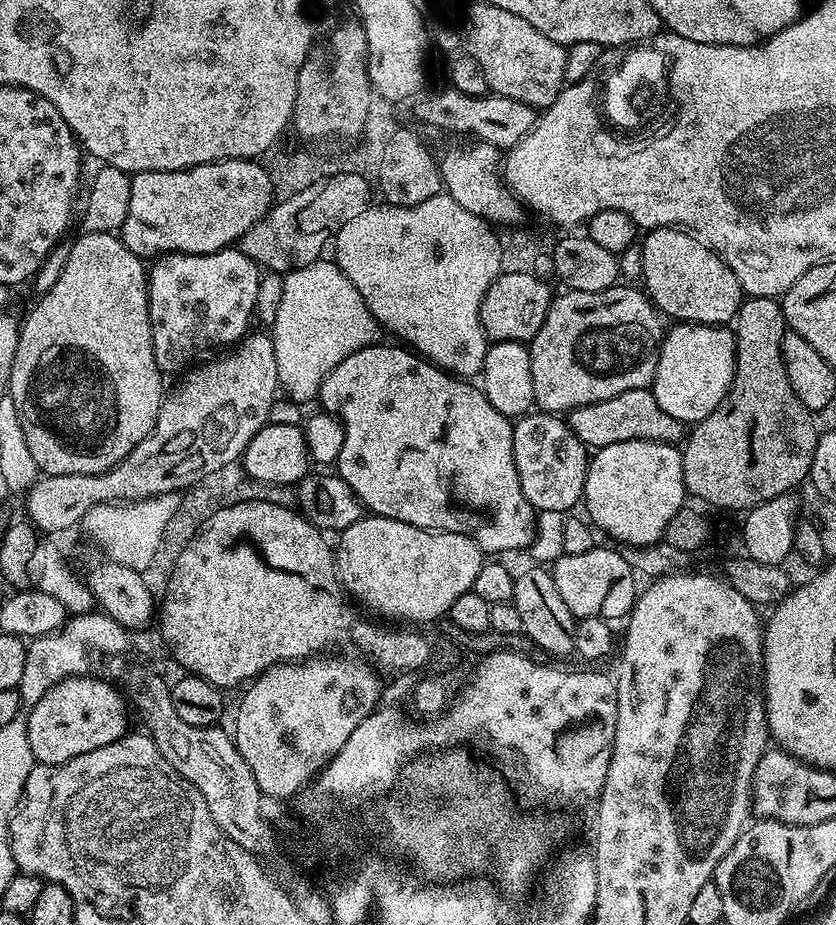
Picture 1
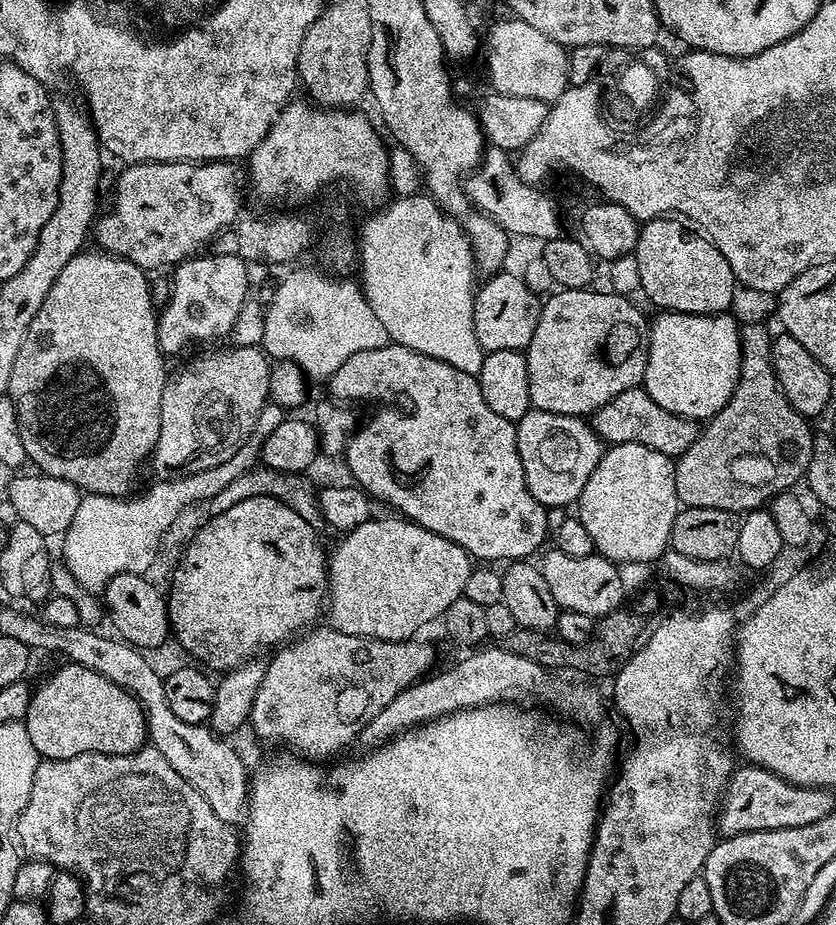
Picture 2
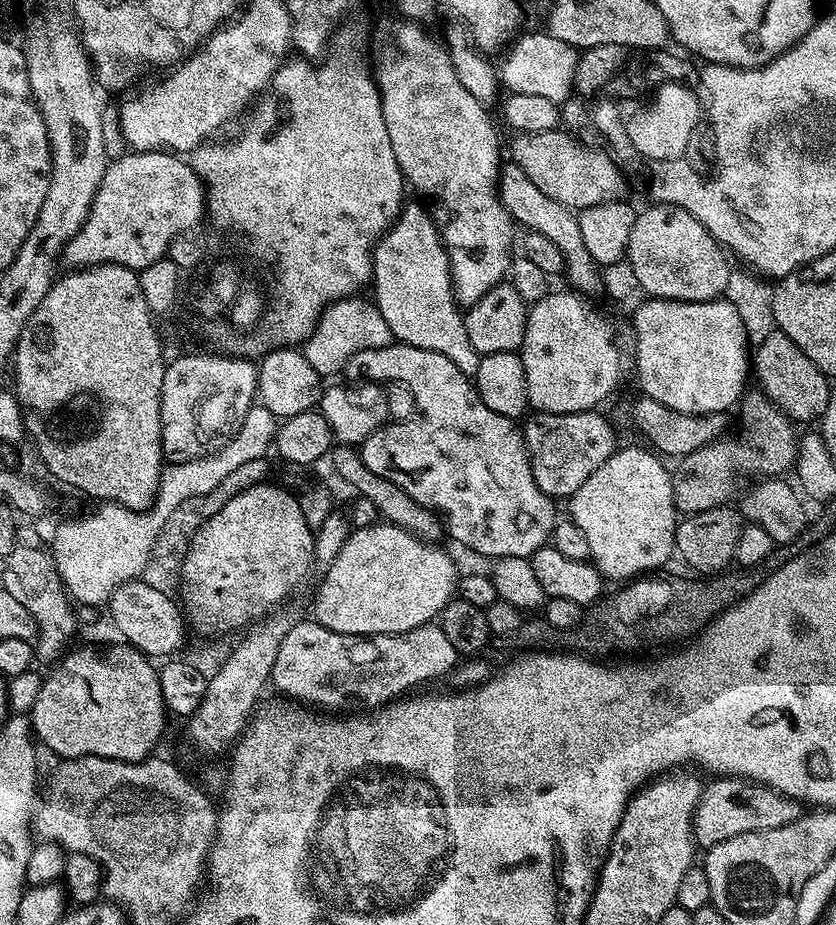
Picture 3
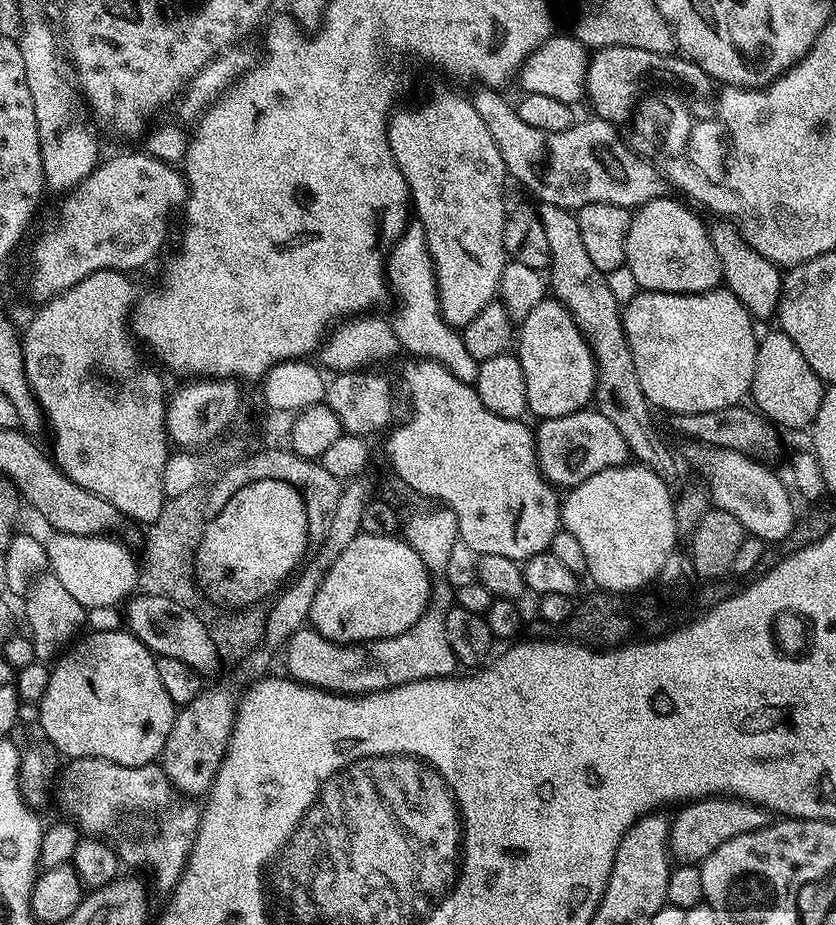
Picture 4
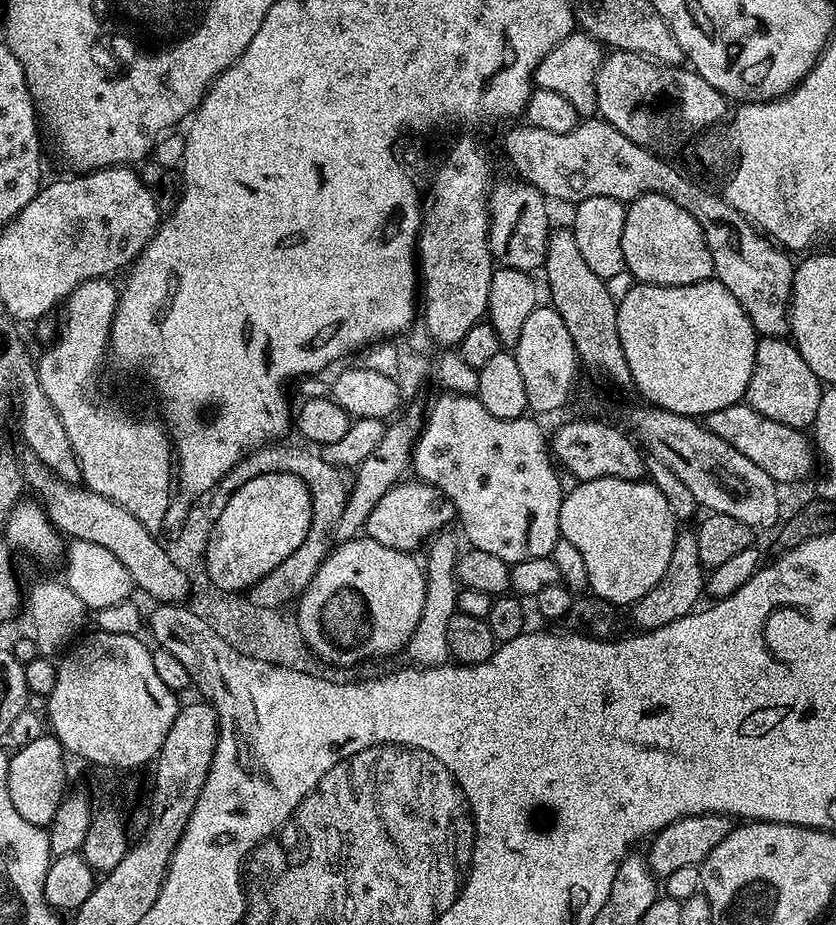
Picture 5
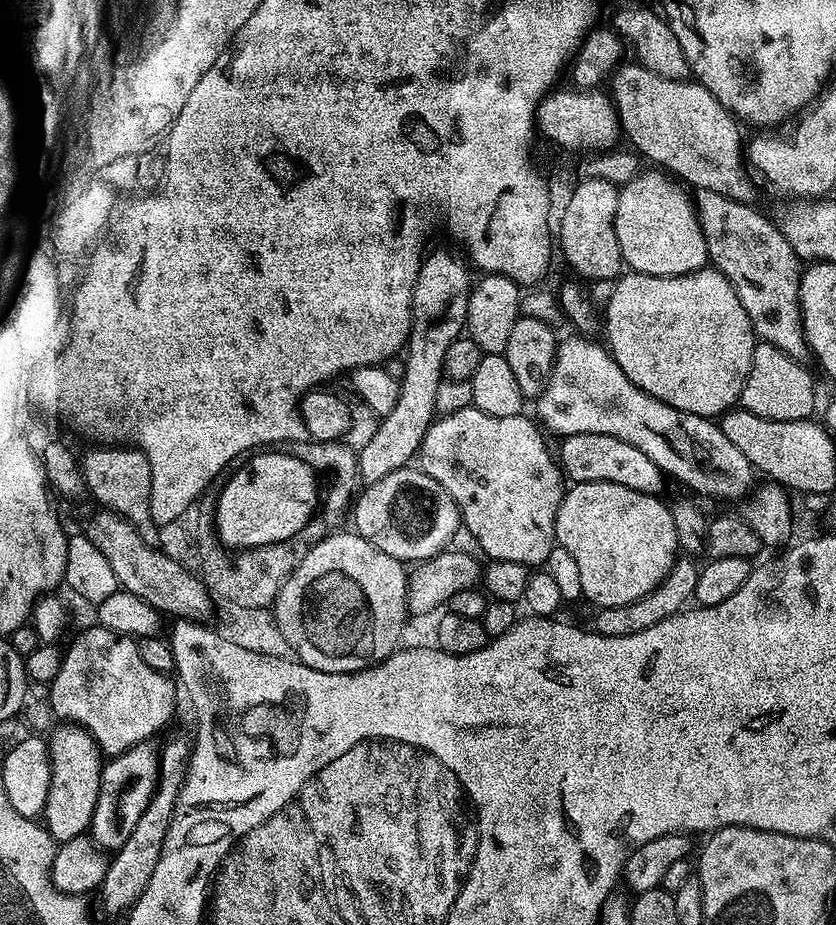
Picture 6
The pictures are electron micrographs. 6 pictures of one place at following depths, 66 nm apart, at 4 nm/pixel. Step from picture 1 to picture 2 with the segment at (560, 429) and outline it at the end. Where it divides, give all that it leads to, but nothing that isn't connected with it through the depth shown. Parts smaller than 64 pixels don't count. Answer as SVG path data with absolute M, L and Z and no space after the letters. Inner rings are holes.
M531 407L521 420L515 421L518 438L518 458L522 458L522 474L526 474L526 486L530 494L543 508L567 509L568 504L575 505L582 494L582 486L590 482L590 474L594 474L594 466L605 454L606 445L600 435L592 429L587 419L566 414L550 414L546 410Z

